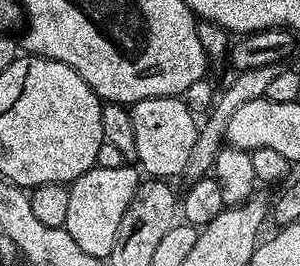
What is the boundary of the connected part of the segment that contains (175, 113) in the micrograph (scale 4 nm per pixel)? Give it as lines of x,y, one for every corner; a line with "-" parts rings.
159,96
139,100
137,104
131,105
136,160
149,177
179,177
190,159
198,131
198,120
192,117
191,110
184,102
175,96

